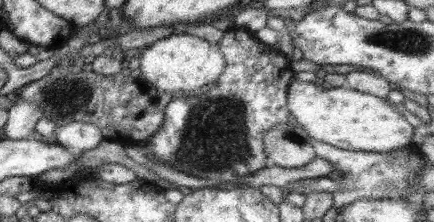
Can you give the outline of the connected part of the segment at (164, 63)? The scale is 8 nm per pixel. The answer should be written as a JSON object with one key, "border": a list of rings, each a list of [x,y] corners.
{"border":[[[191,34],[167,36],[140,51],[139,69],[145,80],[157,90],[173,96],[180,96],[179,92],[195,92],[201,86],[215,82],[226,68],[226,57],[218,45]]]}

